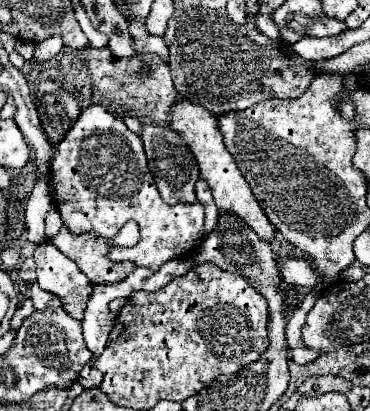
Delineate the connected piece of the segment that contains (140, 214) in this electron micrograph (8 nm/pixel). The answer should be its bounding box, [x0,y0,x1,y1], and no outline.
[50,106,206,272]

